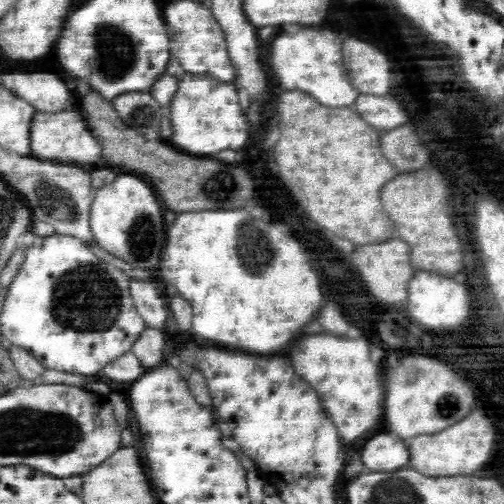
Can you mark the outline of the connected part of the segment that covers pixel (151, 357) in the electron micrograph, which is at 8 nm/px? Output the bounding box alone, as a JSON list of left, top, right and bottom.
[132,327,166,370]

